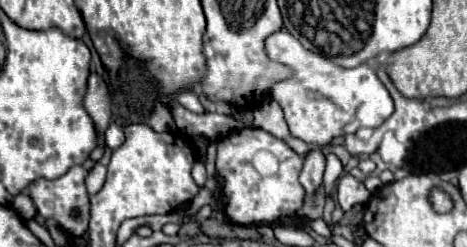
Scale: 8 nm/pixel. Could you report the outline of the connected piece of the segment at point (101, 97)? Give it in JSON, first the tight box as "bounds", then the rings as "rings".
{"bounds":[83,73,111,161],"rings":[[[97,73],[89,75],[89,87],[83,97],[83,107],[89,113],[89,117],[93,119],[95,129],[97,129],[97,149],[93,149],[89,157],[93,161],[99,161],[107,147],[105,145],[105,129],[111,123],[111,99],[109,99],[105,81]]]}

